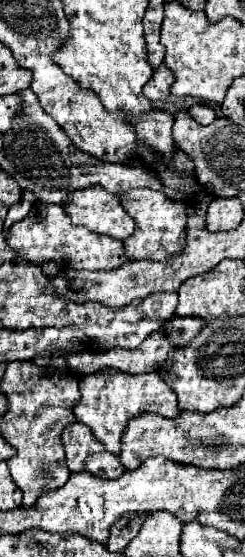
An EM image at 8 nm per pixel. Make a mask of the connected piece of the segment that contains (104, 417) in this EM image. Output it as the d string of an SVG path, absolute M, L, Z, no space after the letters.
M104 368L100 372L82 376L80 392L82 392L82 398L74 406L76 420L86 424L94 432L94 436L108 448L108 452L114 452L114 454L120 454L122 434L134 416L152 412L166 418L176 418L180 414L174 392L166 388L166 382L158 376L158 372L126 374L114 368Z

